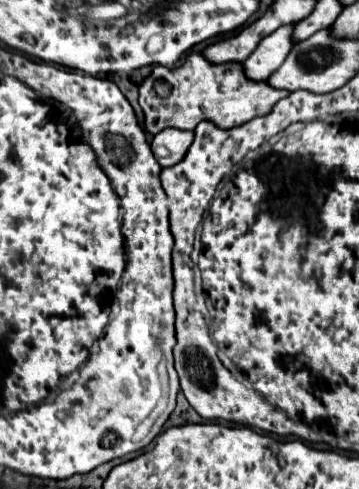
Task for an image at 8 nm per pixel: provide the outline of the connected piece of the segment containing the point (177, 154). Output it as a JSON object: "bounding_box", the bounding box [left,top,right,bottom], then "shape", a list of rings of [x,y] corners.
{"bounding_box":[152,129,194,167],"shape":[[[164,129],[160,131],[154,141],[152,141],[152,149],[156,149],[158,145],[164,145],[170,149],[170,157],[158,157],[158,163],[162,167],[172,167],[178,161],[184,159],[188,147],[194,141],[194,131],[180,131],[180,129]]]}

